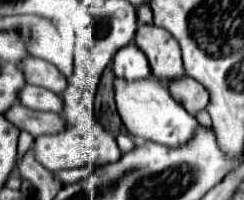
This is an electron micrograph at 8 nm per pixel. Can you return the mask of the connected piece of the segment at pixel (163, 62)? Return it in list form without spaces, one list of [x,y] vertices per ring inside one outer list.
[[[140,24],[134,42],[146,54],[154,76],[160,78],[162,84],[184,76],[180,46],[168,30],[154,24]]]

